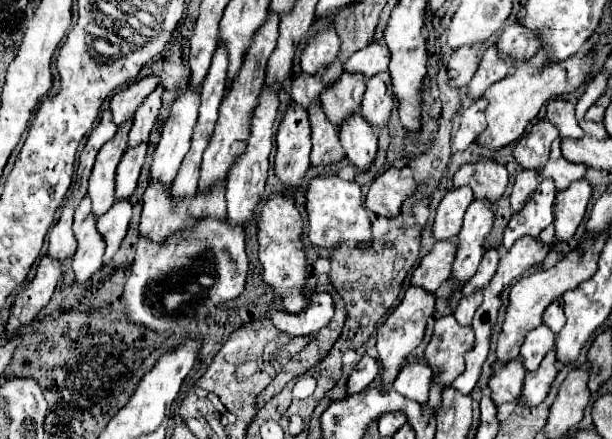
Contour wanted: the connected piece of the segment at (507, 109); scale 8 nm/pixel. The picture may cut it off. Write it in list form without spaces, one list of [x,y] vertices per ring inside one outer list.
[[[538,53],[528,63],[520,65],[522,71],[516,71],[514,75],[508,75],[502,81],[490,85],[482,95],[488,101],[488,107],[484,111],[486,129],[476,137],[476,143],[490,149],[490,151],[498,151],[498,149],[518,141],[522,137],[526,125],[538,115],[540,107],[546,101],[556,99],[564,93],[572,93],[580,87],[580,83],[584,81],[584,77],[590,69],[590,63],[592,63],[592,55],[584,53],[582,57],[570,57],[562,63],[548,63],[548,67],[542,69],[540,67],[542,65],[542,53]]]

